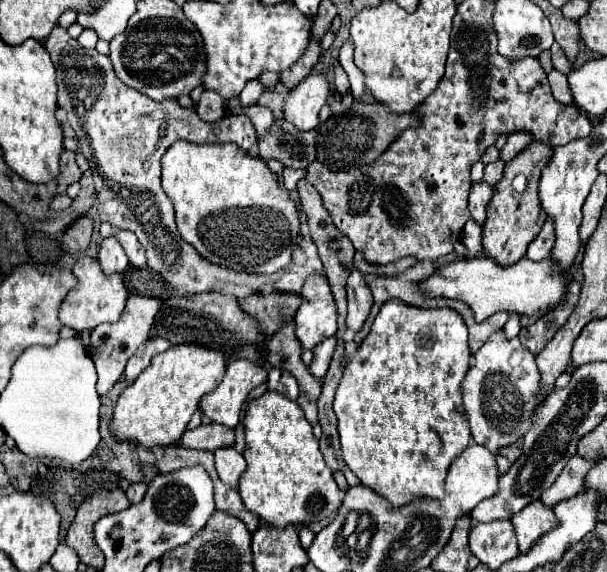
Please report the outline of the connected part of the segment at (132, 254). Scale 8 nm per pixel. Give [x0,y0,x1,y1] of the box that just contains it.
[117,230,145,268]

